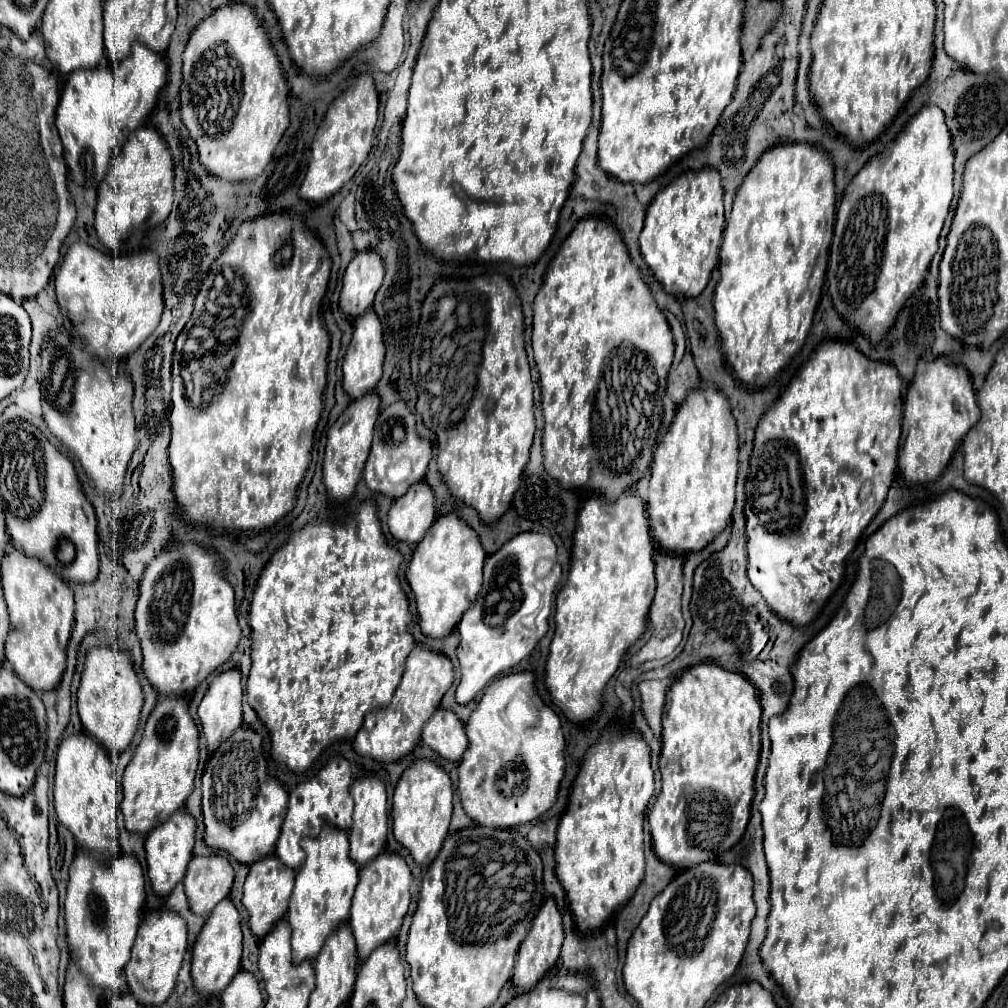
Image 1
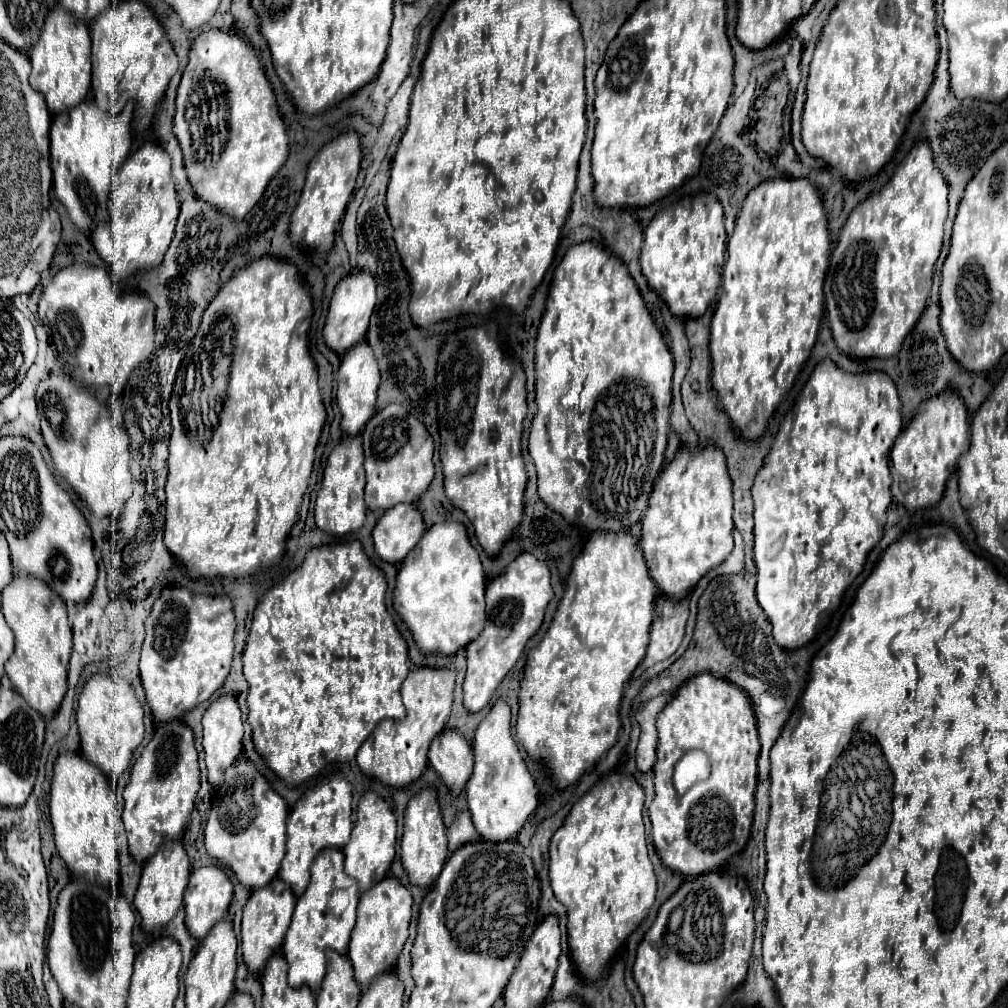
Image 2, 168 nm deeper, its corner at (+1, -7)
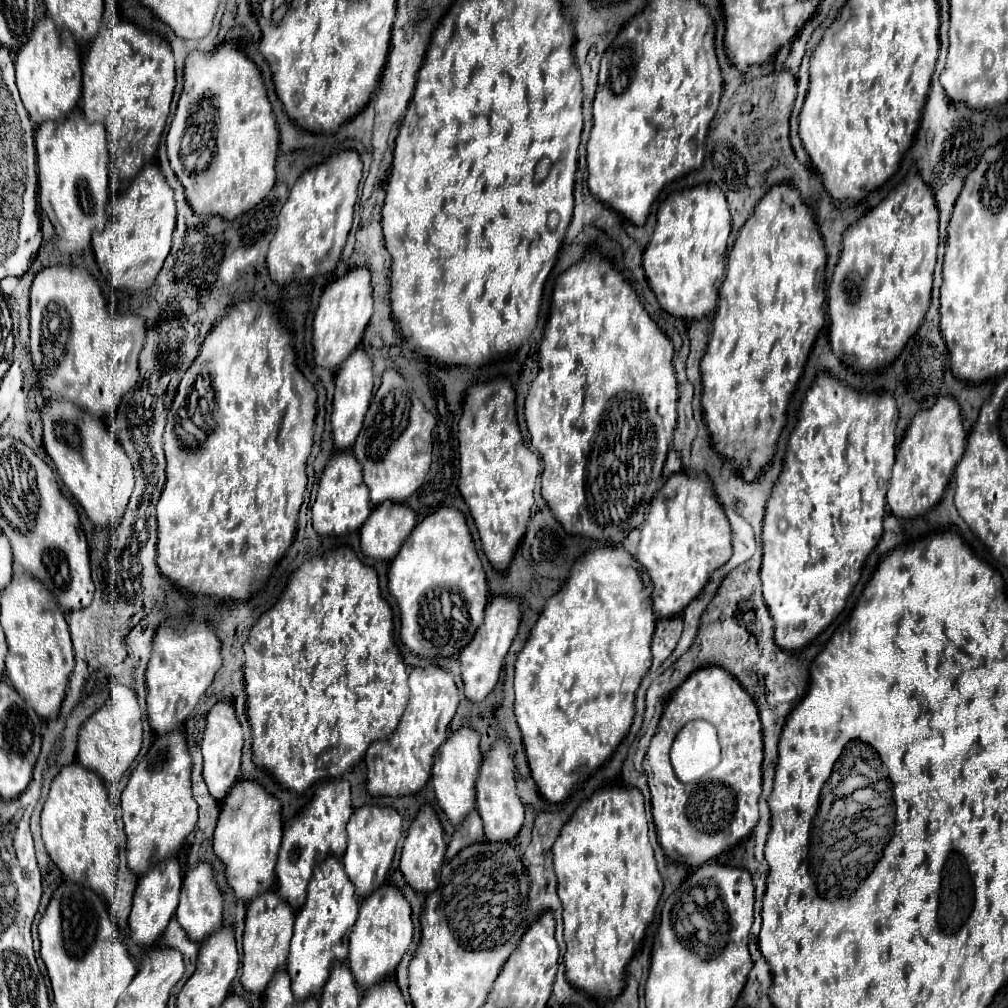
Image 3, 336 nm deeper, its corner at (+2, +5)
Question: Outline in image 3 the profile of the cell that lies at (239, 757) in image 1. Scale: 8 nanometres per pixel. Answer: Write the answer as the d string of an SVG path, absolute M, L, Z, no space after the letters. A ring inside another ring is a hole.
M239 779L221 801L219 819L213 835L213 851L227 865L227 881L239 901L247 903L253 897L275 887L275 863L283 837L281 803L269 795L257 781Z

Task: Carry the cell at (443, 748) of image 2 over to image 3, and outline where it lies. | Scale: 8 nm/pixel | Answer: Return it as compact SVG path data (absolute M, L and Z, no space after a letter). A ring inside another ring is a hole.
M457 729L453 731L447 741L439 747L433 763L433 789L439 807L445 811L453 825L459 825L465 815L475 807L475 781L477 771L481 765L481 751L479 751L479 735L473 729Z

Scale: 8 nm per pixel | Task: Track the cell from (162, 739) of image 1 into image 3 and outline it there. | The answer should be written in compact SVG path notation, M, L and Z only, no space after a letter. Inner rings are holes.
M181 731L157 735L147 755L131 771L121 807L127 833L127 865L135 875L145 873L149 865L169 857L183 845L185 837L195 829L197 803L191 795L191 757Z

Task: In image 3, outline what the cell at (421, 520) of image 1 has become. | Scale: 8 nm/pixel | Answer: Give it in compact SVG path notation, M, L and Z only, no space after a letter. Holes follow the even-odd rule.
M383 501L361 527L361 549L373 559L393 559L409 533L417 525L417 515L405 503Z

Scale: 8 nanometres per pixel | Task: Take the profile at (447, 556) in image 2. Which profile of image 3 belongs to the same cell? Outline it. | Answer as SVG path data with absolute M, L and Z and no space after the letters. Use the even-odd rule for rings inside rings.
M453 507L437 509L437 513L431 513L413 529L391 561L389 591L401 609L401 639L415 655L459 657L469 645L473 631L483 623L489 601L487 579L461 511ZM415 585L421 587L417 589Z

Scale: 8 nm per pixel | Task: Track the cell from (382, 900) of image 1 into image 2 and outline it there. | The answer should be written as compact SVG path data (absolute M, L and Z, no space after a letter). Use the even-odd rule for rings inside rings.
M386 877L380 883L376 883L370 891L360 895L358 917L348 947L348 959L354 969L354 979L362 987L362 991L370 987L374 977L382 975L384 971L392 971L396 967L396 961L408 939L410 919L412 919L412 895L396 877Z

